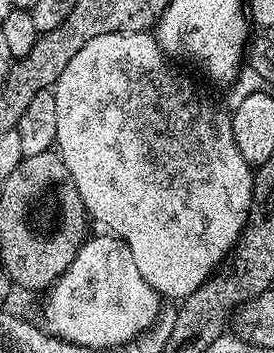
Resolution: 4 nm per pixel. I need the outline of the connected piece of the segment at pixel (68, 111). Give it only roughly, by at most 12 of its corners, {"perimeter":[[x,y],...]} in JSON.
{"perimeter":[[146,32],[54,86],[93,221],[161,297],[248,225],[232,117]]}

